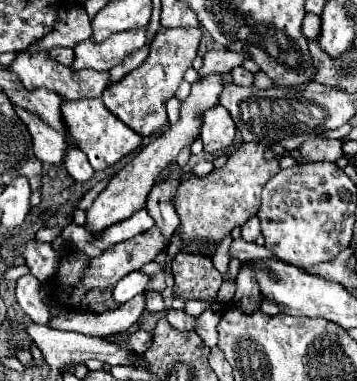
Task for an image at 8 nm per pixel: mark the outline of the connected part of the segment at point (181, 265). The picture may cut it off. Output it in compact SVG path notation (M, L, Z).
M177 254L171 262L173 274L175 274L175 296L183 296L185 300L213 300L223 276L215 270L213 262L207 256L191 256L191 254Z

